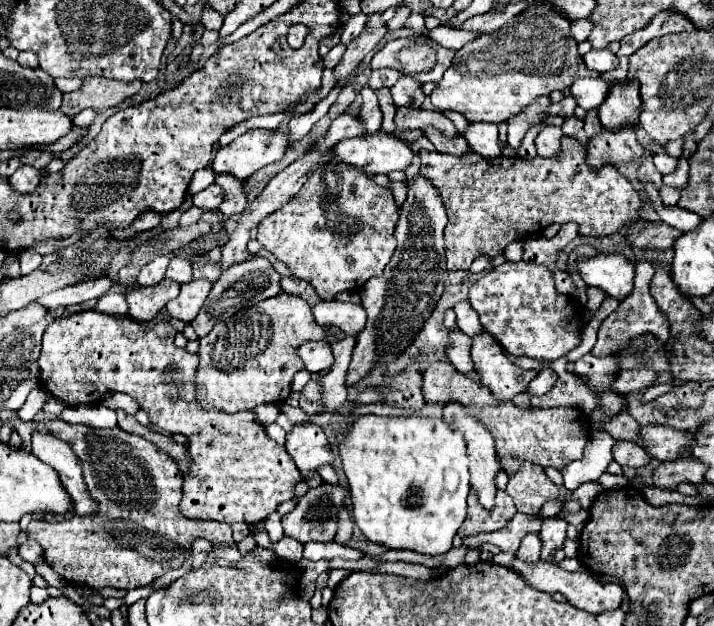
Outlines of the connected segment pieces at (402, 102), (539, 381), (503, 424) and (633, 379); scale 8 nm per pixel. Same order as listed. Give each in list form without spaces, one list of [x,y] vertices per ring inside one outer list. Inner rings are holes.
[[[402,75],[398,79],[398,83],[390,89],[392,97],[394,97],[394,105],[396,107],[414,107],[420,109],[422,101],[424,101],[424,93],[420,89],[420,83],[408,75]]]
[[[544,367],[530,383],[528,383],[528,387],[526,387],[526,393],[530,393],[530,395],[536,395],[536,397],[540,397],[540,395],[546,395],[552,387],[554,387],[554,383],[556,383],[556,373],[552,371],[552,369],[548,369],[548,367]]]
[[[436,361],[432,363],[426,371],[424,371],[424,399],[426,403],[440,403],[440,405],[446,405],[446,403],[460,403],[466,407],[466,413],[472,415],[474,419],[482,421],[484,427],[492,433],[494,437],[494,443],[496,443],[496,455],[502,463],[502,469],[510,475],[510,473],[516,473],[516,469],[524,463],[524,461],[530,461],[534,465],[540,465],[540,467],[554,467],[554,469],[562,469],[564,465],[576,461],[582,457],[582,451],[584,451],[584,445],[588,441],[588,423],[586,423],[586,415],[580,413],[578,409],[562,409],[562,407],[556,407],[556,409],[522,409],[522,407],[516,407],[514,403],[508,403],[508,405],[496,405],[496,399],[492,397],[492,393],[488,393],[488,389],[484,389],[482,385],[478,385],[476,381],[468,379],[464,373],[456,371],[450,363],[446,361]]]
[[[632,369],[632,371],[620,371],[618,379],[614,381],[614,389],[620,393],[634,393],[634,391],[646,391],[650,385],[654,385],[658,379],[658,373],[654,369]]]

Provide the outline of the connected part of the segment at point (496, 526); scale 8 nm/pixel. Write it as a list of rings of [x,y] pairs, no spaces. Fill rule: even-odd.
[[[506,491],[496,493],[496,505],[492,511],[480,509],[480,503],[472,499],[472,493],[468,495],[468,517],[458,529],[460,537],[476,535],[476,533],[492,533],[506,527],[506,523],[514,517],[516,507]]]

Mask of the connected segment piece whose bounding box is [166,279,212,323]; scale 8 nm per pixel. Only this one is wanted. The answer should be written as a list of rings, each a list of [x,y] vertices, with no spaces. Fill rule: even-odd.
[[[206,279],[184,283],[182,289],[180,289],[180,295],[174,301],[168,301],[166,311],[174,319],[180,319],[184,323],[190,323],[198,315],[198,311],[202,307],[204,299],[208,297],[210,289],[212,289],[212,283],[206,281]]]

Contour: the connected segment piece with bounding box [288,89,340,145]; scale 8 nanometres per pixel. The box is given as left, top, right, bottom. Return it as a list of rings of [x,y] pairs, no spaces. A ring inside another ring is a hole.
[[[332,89],[332,93],[324,99],[324,101],[320,101],[312,111],[308,111],[308,113],[304,113],[304,115],[298,115],[298,117],[292,117],[290,119],[290,123],[288,123],[288,137],[290,137],[290,145],[292,143],[298,143],[304,135],[308,135],[308,131],[312,129],[312,125],[330,109],[330,105],[336,101],[336,97],[338,97],[338,89]]]

